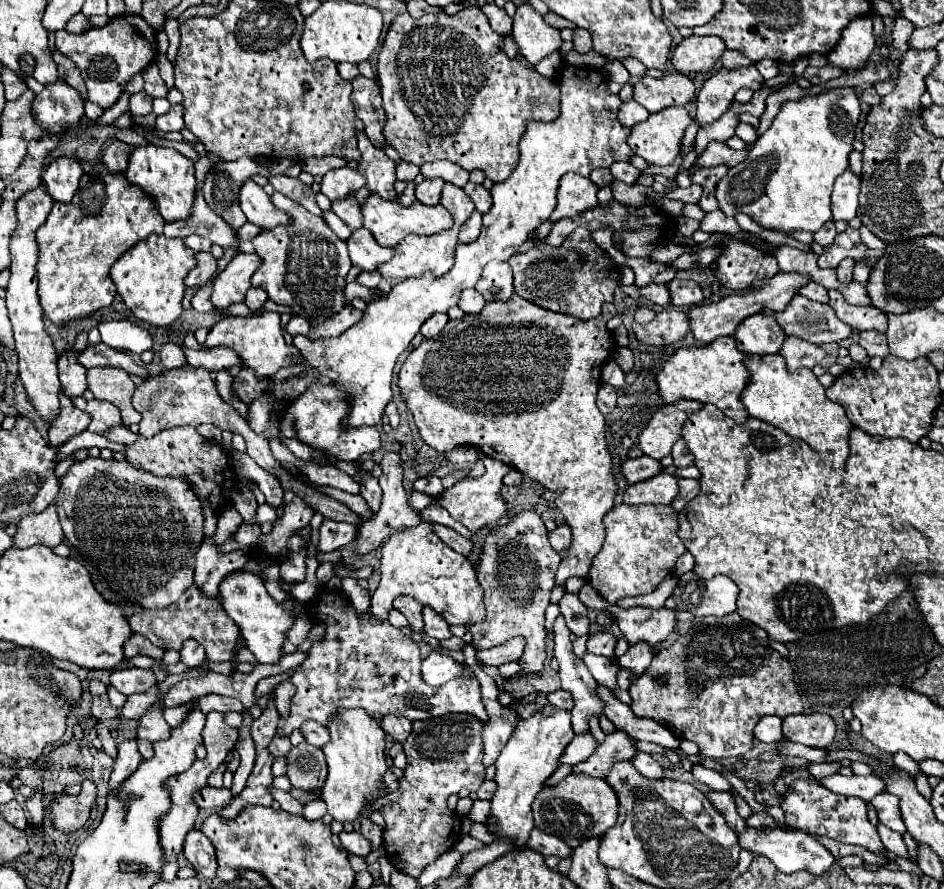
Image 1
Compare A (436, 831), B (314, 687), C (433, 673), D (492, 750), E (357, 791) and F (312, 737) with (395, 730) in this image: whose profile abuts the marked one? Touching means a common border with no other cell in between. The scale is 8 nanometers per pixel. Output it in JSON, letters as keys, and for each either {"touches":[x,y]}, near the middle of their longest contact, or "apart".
{"A":{"touches":[409,734]},"B":{"touches":[398,715]},"C":"apart","D":"apart","E":{"touches":[381,727]},"F":"apart"}

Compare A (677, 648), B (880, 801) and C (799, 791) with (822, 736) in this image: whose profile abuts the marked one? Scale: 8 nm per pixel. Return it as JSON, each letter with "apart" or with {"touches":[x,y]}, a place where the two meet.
{"A":{"touches":[792,714]},"B":"apart","C":"apart"}

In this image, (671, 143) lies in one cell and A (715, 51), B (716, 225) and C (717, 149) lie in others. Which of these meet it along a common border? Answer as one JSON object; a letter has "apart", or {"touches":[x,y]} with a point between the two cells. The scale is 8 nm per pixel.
{"A":"apart","B":"apart","C":"apart"}

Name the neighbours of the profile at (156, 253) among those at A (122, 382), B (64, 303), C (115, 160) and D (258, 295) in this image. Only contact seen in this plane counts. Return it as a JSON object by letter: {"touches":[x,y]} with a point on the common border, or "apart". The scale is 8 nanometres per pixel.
{"A":"apart","B":{"touches":[121,255]},"C":"apart","D":"apart"}

